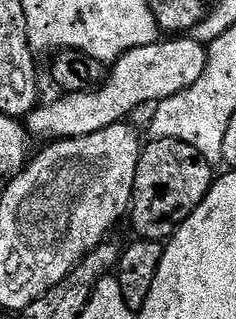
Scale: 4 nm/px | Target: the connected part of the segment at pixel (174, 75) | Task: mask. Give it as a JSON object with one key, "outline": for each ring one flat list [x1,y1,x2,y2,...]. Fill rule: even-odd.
{"outline":[[186,34,179,35,177,38,159,38,155,44,128,50,119,60,113,61,102,87,91,92,67,92,59,95,59,100,54,100,51,104,39,103,34,111,25,117,26,130,31,137,38,139,39,136,42,142,50,142,66,140,70,136,80,138,84,134,96,134,96,130,104,130,113,124,121,124,130,118,137,108,150,103,153,105,159,100,167,100,178,92,191,88,196,78,204,74,207,51,207,45,203,41,195,40]]}

